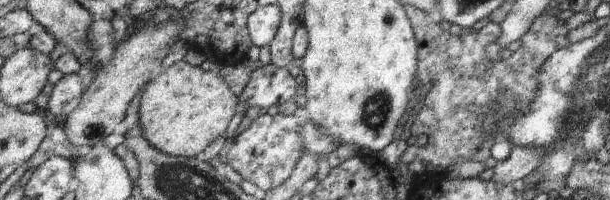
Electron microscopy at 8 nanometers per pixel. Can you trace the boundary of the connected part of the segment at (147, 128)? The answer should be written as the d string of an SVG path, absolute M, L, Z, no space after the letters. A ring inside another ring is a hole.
M179 61L149 83L140 100L139 118L145 138L160 152L173 157L202 157L219 138L225 137L240 98L214 71ZM236 107L236 108L235 108Z

